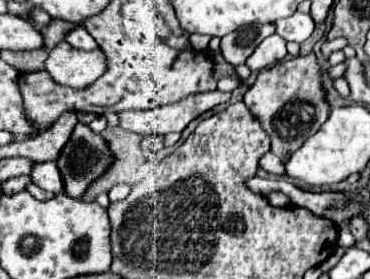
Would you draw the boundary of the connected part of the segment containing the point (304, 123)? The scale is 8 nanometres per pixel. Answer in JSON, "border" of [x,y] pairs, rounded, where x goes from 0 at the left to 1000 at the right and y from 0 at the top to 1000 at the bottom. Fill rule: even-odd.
{"border":[[[854,194],[800,201],[768,215],[724,251],[708,251],[659,337],[659,373],[670,394],[708,437],[714,466],[735,495],[735,530],[703,573],[703,595],[741,631],[768,631],[768,588],[778,566],[843,487],[865,466],[865,452],[892,416],[892,373],[881,366],[881,323],[870,308],[870,244],[854,215]]]}

